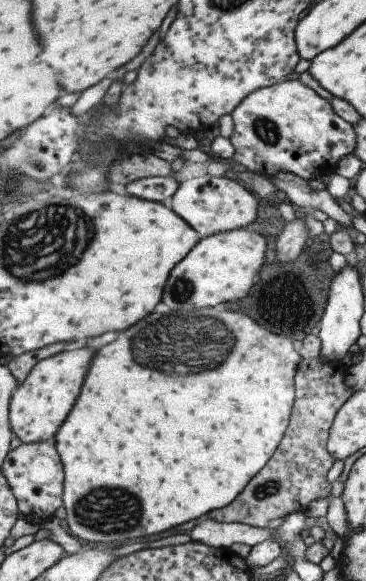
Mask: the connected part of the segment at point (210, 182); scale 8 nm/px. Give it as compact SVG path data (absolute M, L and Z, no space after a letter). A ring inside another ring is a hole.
M205 173L200 177L181 181L171 197L171 210L182 218L199 236L240 229L255 220L257 198L241 183L226 177Z

